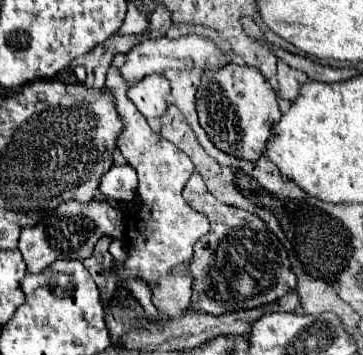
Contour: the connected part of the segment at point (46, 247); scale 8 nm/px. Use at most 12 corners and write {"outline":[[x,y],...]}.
{"outline":[[70,200],[18,250],[38,274],[60,258],[88,258],[104,236],[124,238],[124,214],[106,200]]}

